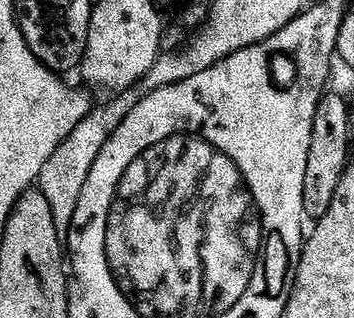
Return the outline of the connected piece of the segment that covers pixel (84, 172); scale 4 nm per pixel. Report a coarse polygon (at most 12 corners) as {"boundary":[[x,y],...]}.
{"boundary":[[130,92],[71,126],[38,173],[59,236],[88,172],[128,116]]}

